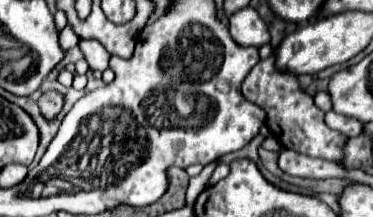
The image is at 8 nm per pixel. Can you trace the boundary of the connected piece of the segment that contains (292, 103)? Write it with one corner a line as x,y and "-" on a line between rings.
274,55
268,59
262,59
244,79
242,83
242,95
250,99
254,105
262,107
266,111
266,125
272,131
272,135
286,147
294,149
296,153
310,155
310,157
322,157
330,161
342,161
342,145
346,145
346,137
338,131
332,131
324,123
324,111
320,111
314,105
312,95
308,95
296,75
282,73
274,65

